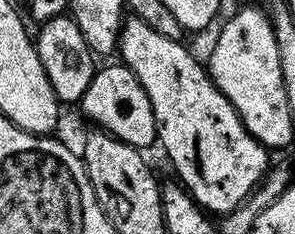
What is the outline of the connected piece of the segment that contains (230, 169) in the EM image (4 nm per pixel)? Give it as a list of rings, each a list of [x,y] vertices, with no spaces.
[[[128,17],[120,26],[118,55],[124,66],[132,70],[134,77],[138,77],[142,89],[146,89],[146,97],[150,97],[156,122],[156,138],[159,146],[164,146],[169,161],[182,179],[181,184],[204,210],[225,215],[239,207],[263,180],[270,165],[270,151],[248,132],[234,105],[230,105],[227,97],[212,84],[205,64],[201,60],[199,63],[182,44],[180,39],[162,37],[162,33],[150,29],[146,21]]]

